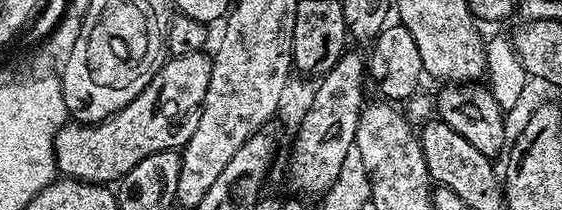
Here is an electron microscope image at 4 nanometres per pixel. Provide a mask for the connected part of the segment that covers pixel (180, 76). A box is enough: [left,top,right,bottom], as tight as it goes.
[56,51,211,184]

